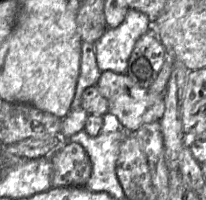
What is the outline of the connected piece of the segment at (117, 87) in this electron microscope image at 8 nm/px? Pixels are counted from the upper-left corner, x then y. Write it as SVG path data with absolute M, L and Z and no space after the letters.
M103 71L97 83L101 95L108 101L109 113L120 123L121 112L141 113L143 124L160 121L165 111L163 94L153 94L136 85L127 73Z

